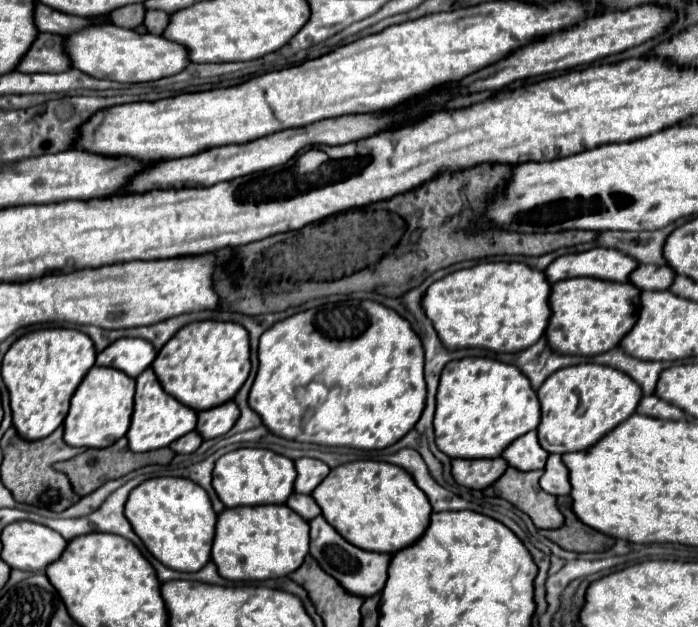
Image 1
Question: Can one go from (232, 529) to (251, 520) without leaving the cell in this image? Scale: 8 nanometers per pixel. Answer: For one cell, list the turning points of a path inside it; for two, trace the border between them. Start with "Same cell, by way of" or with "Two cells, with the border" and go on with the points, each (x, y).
Same cell, by way of (241, 526)

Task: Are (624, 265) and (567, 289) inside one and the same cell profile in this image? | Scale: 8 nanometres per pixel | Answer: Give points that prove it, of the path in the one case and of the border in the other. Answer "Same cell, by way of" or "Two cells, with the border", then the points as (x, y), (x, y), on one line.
Two cells, with the border (551, 284), (554, 284), (554, 282), (567, 280), (568, 278), (577, 277), (599, 278), (605, 281), (623, 283), (629, 281)

